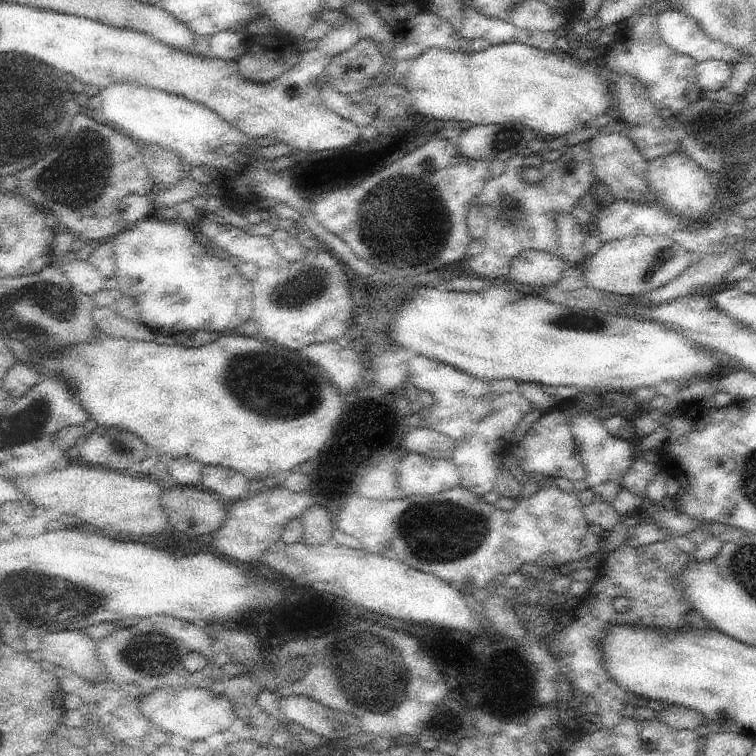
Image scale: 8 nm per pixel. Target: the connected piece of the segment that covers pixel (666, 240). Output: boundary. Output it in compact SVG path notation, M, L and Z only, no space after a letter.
M636 235L605 242L583 265L586 286L636 297L665 287L691 264L690 252L669 236Z

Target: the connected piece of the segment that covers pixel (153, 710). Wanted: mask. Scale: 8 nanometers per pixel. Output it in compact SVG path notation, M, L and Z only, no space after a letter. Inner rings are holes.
M166 686L154 688L146 702L144 698L138 702L140 714L145 717L150 727L162 728L168 734L180 734L189 741L204 740L214 733L237 729L237 716L234 707L225 694L216 694L210 689L180 688L180 686Z

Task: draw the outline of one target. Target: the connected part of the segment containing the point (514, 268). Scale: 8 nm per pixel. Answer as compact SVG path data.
M528 249L514 257L507 278L540 289L557 285L568 268L570 264L558 254Z

